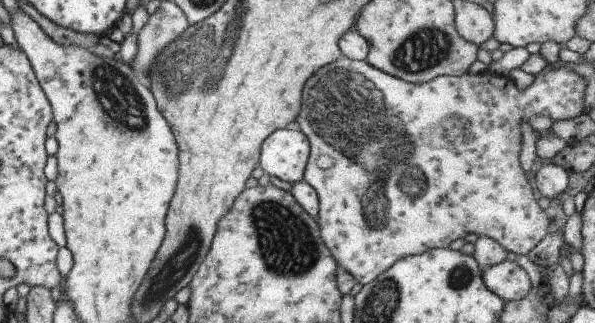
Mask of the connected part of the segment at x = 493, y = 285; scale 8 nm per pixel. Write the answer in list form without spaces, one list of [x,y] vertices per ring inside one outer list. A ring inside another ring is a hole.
[[[505,260],[480,270],[483,284],[502,301],[524,299],[530,293],[527,274],[516,262]]]

